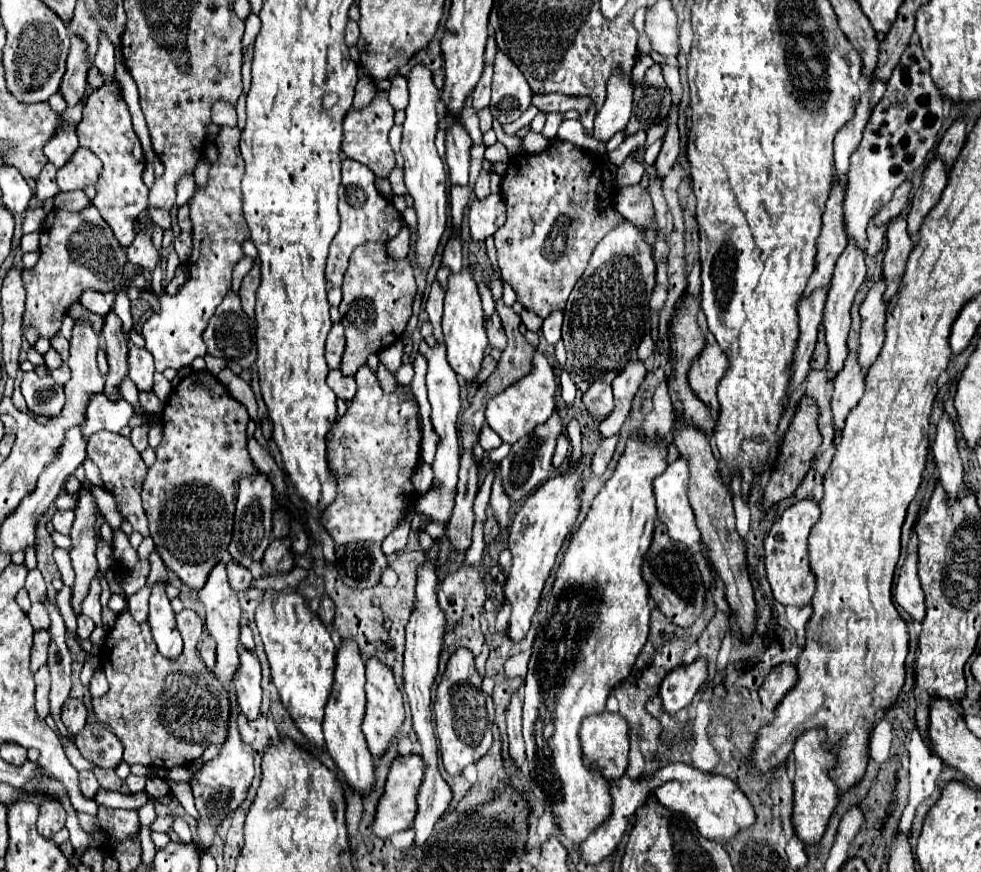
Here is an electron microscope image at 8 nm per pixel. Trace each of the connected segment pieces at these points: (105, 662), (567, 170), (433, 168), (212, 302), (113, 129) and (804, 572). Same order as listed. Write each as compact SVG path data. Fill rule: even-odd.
M129 607L115 615L115 625L107 635L105 647L101 647L101 669L107 675L109 691L101 699L93 699L93 709L97 719L109 725L111 731L121 739L125 747L123 761L127 765L141 763L145 767L157 769L189 767L195 759L201 757L207 745L215 743L217 747L221 747L223 741L227 741L227 725L231 719L231 715L227 715L229 713L227 691L223 689L223 685L219 685L219 679L203 665L197 649L197 643L201 641L203 635L203 621L191 609L183 609L181 613L177 613L175 619L185 643L183 653L175 661L167 661L167 657L163 657L159 649L155 649L155 639L151 637L149 621L137 623ZM167 675L171 675L171 685L165 683Z
M557 141L543 153L527 153L513 157L507 163L507 171L501 181L501 197L507 205L507 219L493 235L497 247L497 261L501 267L501 277L513 287L513 291L517 293L517 301L539 317L547 317L551 311L565 307L565 301L577 279L583 275L595 245L617 223L623 221L623 215L613 209L597 209L599 181L601 161L591 159L587 151L567 141Z
M417 65L409 73L409 105L405 109L407 119L403 123L403 141L401 141L401 155L405 159L405 185L407 193L413 197L413 209L417 213L417 241L415 241L415 255L413 261L427 273L435 251L439 247L439 239L445 231L447 221L447 173L441 157L435 149L435 133L437 133L437 113L435 113L435 85L431 73Z
M221 127L215 137L219 149L219 161L209 169L209 183L205 191L195 191L191 203L193 221L193 253L187 261L189 279L177 291L177 295L161 295L159 309L143 323L141 335L145 337L145 349L155 357L155 369L161 373L167 367L187 367L195 357L207 353L201 339L209 317L215 307L223 301L225 293L231 289L231 271L235 263L243 257L241 243L249 239L247 221L243 221L243 159L239 155L239 129Z
M117 81L111 85L103 85L101 89L93 91L87 97L87 103L83 109L83 119L77 127L77 137L79 137L81 147L91 149L103 161L103 171L95 185L97 197L91 203L99 209L103 219L113 229L119 245L123 245L123 249L127 249L131 245L131 241L135 239L133 221L141 211L147 209L149 189L141 181L141 173L145 169L145 155L141 151L137 135L133 133L131 115L127 111L125 101L119 97L117 85L119 85Z
M811 497L801 499L793 503L789 509L783 511L783 515L773 523L771 533L765 539L765 571L767 579L773 589L773 597L783 605L797 605L803 607L811 601L815 593L815 575L811 573L811 565L807 561L809 557L809 531L817 523L821 515L819 503Z

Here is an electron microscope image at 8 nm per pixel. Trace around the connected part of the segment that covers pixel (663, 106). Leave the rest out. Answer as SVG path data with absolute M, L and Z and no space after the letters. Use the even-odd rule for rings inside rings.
M655 63L647 69L645 79L635 87L633 93L633 113L625 129L625 137L647 131L649 127L657 125L671 107L671 89L667 87L661 67Z

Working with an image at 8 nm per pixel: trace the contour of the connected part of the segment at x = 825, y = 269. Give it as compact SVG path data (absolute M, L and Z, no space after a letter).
M835 179L827 199L827 209L823 213L821 235L817 239L815 271L807 283L807 289L803 291L803 297L809 297L815 289L823 289L831 283L835 261L847 247L847 237L843 231L843 195L845 195L845 185L841 185Z

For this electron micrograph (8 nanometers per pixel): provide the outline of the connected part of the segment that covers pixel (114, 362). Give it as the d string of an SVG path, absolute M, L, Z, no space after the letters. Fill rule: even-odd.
M109 311L103 317L103 331L105 339L105 353L109 361L109 373L107 373L107 383L105 383L105 395L113 401L119 401L117 385L125 379L127 375L127 343L125 335L121 329L121 319L115 315L115 311Z

